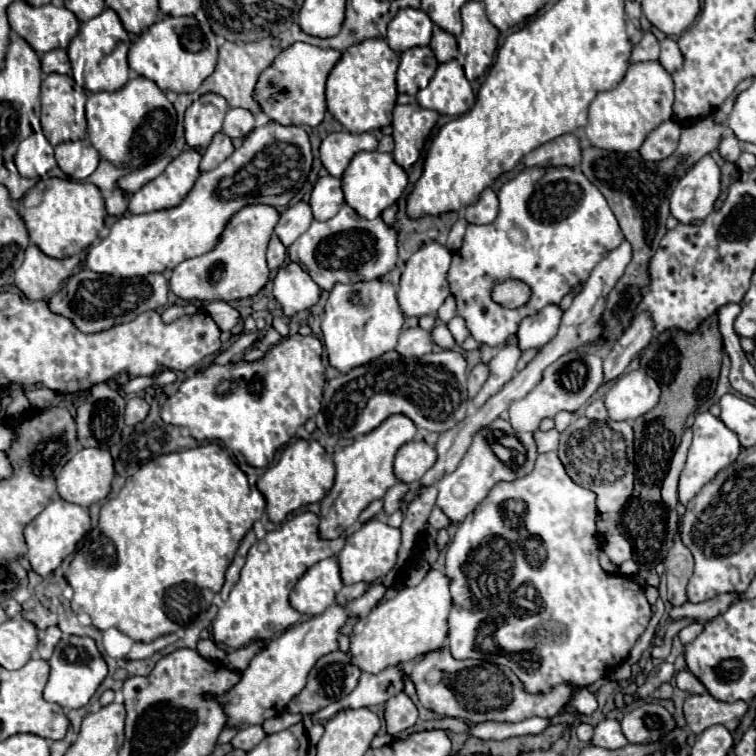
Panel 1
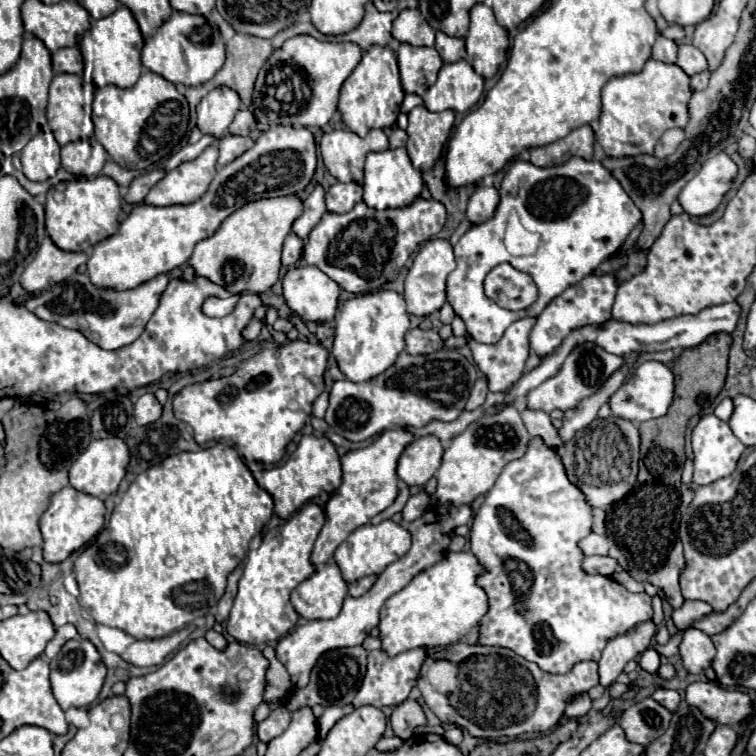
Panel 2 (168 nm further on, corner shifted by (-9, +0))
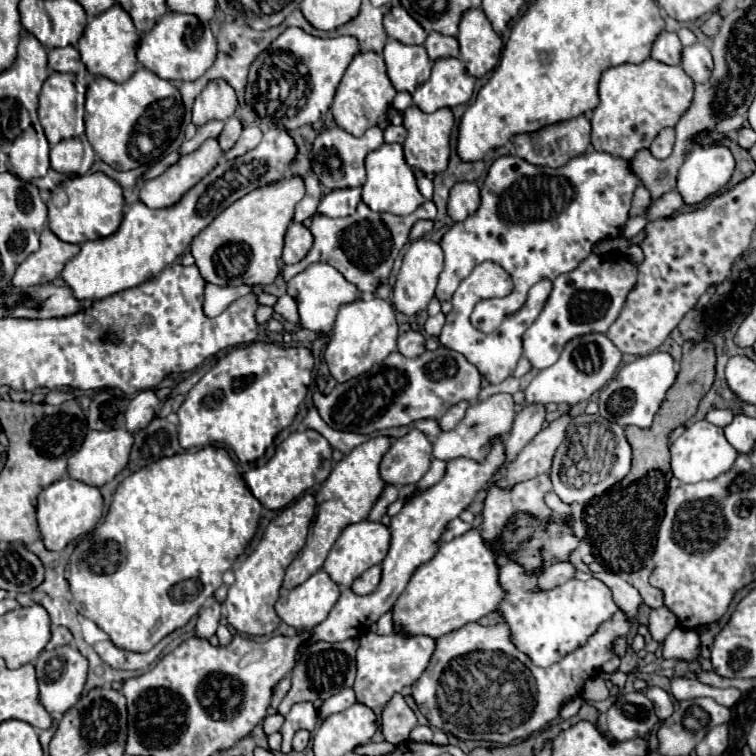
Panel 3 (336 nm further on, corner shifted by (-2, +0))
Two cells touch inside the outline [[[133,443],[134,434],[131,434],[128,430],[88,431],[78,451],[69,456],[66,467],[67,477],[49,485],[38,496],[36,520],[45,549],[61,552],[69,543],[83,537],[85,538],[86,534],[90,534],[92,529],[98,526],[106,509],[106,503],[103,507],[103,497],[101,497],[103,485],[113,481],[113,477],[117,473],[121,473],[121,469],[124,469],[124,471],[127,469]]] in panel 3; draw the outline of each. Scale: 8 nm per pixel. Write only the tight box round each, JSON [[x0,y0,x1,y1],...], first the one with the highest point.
[[66,430,134,489],[36,477,106,552]]

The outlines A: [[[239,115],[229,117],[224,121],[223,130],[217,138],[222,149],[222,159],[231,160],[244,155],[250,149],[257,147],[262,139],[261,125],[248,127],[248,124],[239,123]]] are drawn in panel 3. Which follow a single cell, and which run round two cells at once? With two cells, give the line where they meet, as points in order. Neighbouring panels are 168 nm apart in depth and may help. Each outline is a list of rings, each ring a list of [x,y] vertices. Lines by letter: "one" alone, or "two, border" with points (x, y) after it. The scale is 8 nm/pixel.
A: two, border (244, 125), (237, 140), (228, 149), (222, 151)

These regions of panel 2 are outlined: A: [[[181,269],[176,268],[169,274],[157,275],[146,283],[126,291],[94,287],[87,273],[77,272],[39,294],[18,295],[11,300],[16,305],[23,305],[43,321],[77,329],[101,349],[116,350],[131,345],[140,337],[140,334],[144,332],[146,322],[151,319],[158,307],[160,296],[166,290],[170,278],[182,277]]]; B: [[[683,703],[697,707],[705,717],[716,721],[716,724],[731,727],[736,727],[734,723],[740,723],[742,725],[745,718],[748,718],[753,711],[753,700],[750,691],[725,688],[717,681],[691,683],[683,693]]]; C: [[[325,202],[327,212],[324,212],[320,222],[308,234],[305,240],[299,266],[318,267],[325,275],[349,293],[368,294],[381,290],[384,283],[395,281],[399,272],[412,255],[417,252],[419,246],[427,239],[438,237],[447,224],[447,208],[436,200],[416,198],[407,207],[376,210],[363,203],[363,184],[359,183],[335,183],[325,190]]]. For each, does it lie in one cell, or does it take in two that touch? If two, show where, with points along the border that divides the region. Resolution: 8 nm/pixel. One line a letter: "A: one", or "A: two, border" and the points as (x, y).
A: one
B: one
C: two, border (362, 202), (358, 202), (348, 212), (327, 212)

